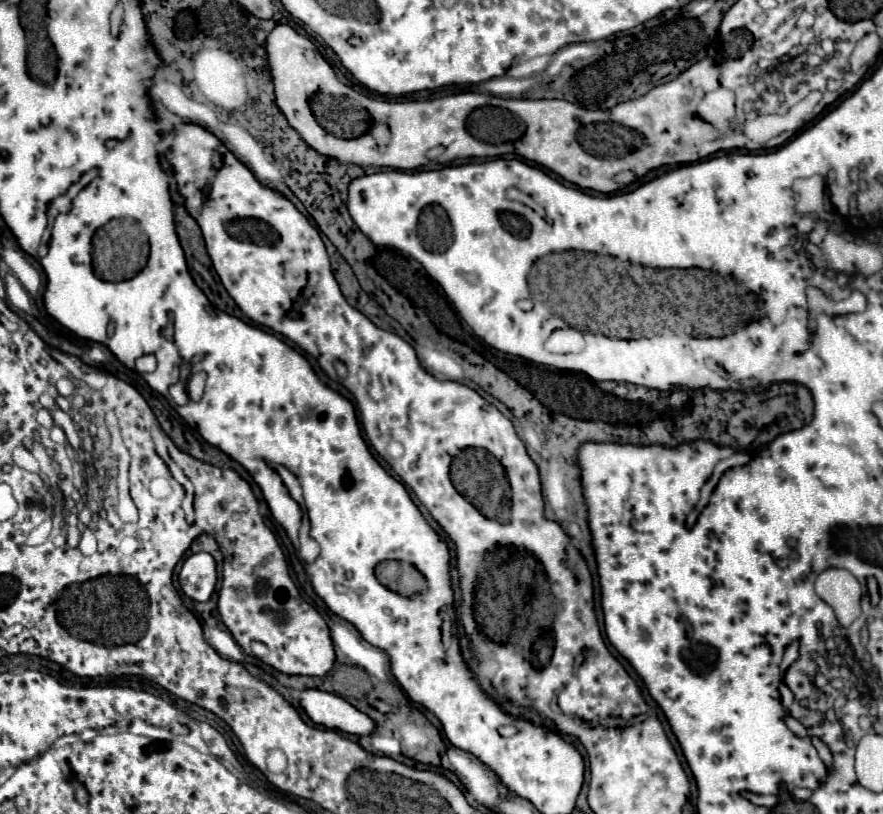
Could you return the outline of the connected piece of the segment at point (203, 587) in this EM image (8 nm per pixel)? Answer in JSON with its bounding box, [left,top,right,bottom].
[179,552,217,602]

